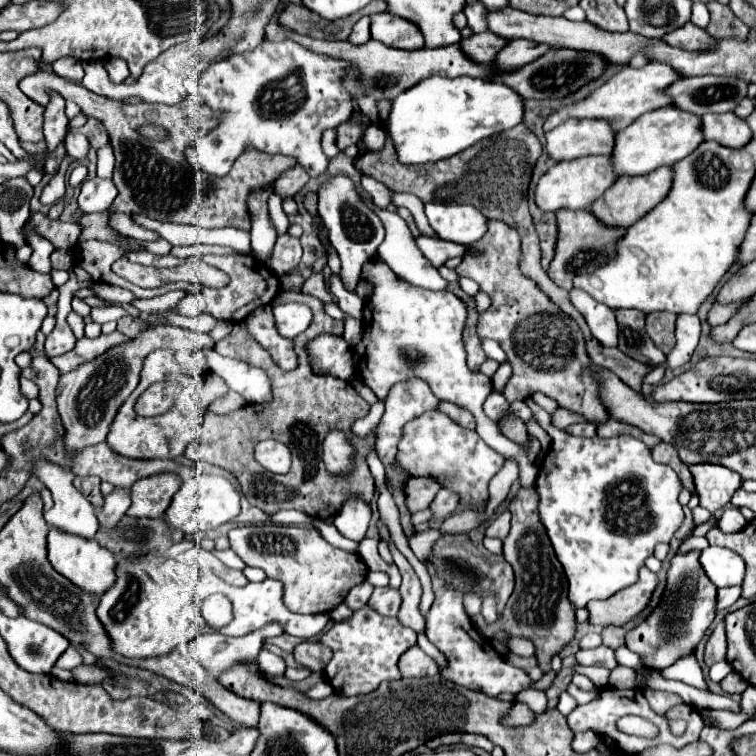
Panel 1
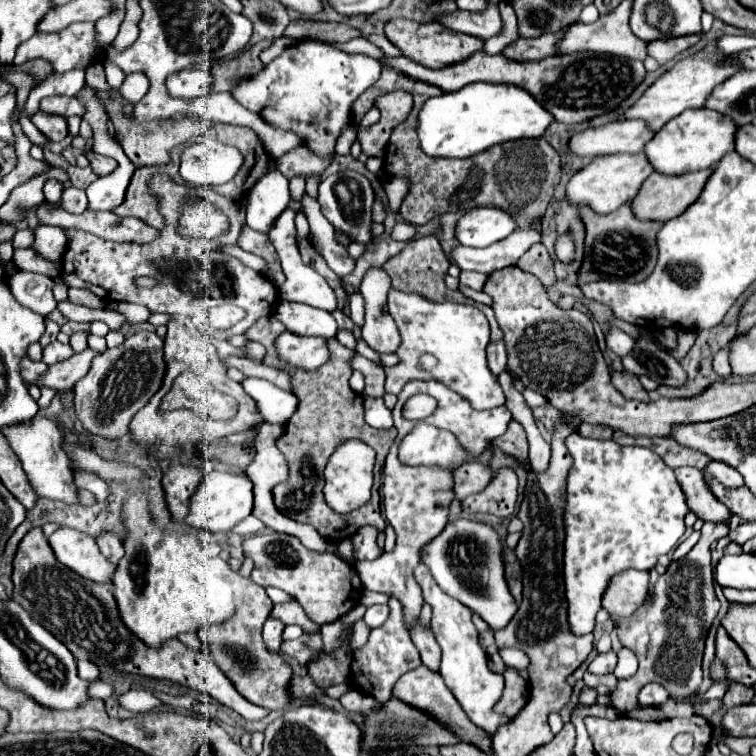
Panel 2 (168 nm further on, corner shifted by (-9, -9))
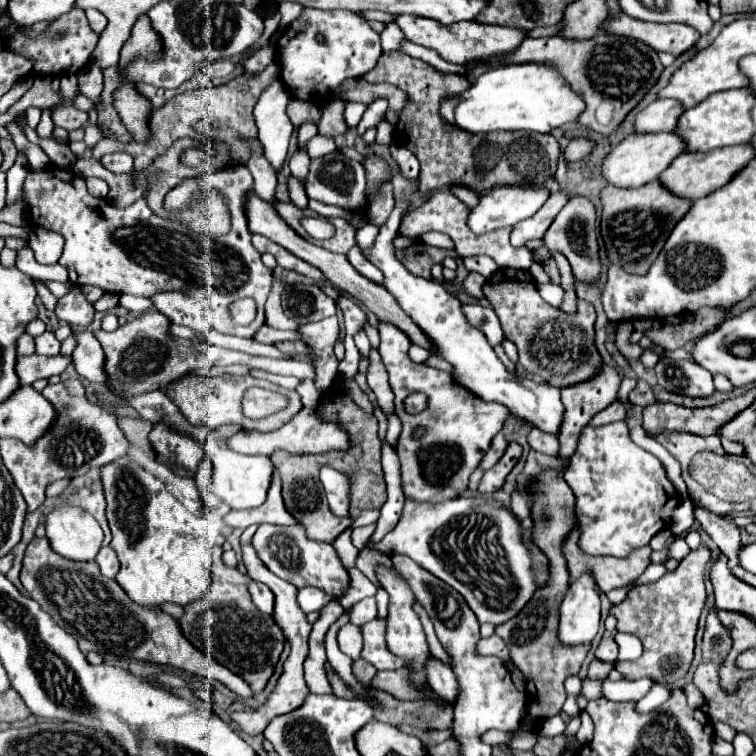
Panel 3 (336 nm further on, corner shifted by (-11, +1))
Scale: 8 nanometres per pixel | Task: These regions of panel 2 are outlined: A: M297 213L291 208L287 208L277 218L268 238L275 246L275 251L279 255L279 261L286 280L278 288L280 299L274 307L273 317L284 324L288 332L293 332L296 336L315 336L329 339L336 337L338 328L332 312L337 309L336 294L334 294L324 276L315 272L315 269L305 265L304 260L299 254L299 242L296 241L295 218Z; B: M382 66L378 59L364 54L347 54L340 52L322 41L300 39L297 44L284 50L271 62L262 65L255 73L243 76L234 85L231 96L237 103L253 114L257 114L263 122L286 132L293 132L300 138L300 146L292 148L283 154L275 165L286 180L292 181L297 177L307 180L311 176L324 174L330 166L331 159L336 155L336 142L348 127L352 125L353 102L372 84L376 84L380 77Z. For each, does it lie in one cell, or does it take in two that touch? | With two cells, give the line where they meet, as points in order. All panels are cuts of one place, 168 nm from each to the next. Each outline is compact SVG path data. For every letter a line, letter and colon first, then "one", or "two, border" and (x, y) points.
A: two, border (280, 299), (309, 303), (326, 309), (330, 313)
B: two, border (300, 146), (308, 148), (319, 158), (328, 158), (330, 160)

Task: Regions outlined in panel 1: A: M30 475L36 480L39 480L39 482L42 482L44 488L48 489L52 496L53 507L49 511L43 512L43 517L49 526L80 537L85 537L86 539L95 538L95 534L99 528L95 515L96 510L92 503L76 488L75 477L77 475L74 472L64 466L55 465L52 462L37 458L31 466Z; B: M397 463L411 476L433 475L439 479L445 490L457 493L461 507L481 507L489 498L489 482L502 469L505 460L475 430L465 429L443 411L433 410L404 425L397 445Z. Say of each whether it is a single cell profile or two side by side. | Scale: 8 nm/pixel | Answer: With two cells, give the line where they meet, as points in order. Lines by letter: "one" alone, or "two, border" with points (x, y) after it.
A: one
B: one

